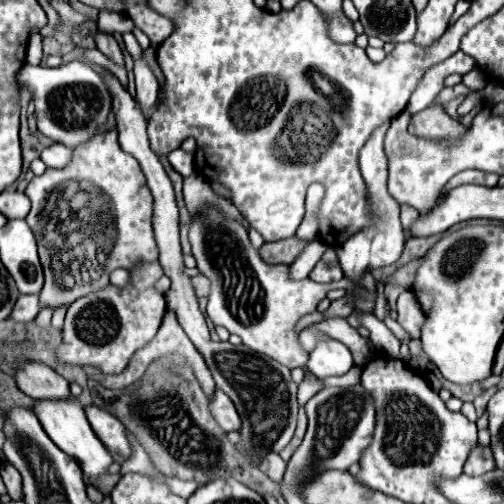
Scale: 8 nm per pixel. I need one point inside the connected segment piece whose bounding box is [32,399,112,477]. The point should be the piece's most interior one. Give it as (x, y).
(65, 423)

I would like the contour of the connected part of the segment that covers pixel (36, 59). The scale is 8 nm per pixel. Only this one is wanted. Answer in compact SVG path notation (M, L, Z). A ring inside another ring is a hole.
M34 33L34 35L30 35L30 41L28 41L26 63L28 65L40 65L40 61L42 61L42 35Z

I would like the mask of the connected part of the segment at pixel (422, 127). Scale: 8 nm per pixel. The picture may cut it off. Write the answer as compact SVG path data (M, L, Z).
M430 105L428 109L412 115L410 133L426 139L456 139L464 135L466 127L452 119L440 105Z

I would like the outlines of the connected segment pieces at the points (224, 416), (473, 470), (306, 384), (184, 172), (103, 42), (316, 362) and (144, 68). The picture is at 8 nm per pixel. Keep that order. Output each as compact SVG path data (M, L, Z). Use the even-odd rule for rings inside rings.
M216 389L212 401L210 401L210 413L214 415L214 419L218 421L218 425L224 431L238 431L240 429L240 415L236 413L234 403L230 401L230 397Z
M476 443L472 447L472 451L468 453L468 459L464 463L464 473L482 475L482 473L488 473L492 469L496 469L496 463L494 463L494 455L492 455L490 445L480 447L480 443Z
M305 378L298 386L297 400L300 406L304 406L323 386L321 380Z
M176 149L168 155L170 165L174 167L174 171L178 171L182 177L188 177L194 173L194 157L192 153L186 153L182 149Z
M96 31L96 33L94 33L94 41L96 41L96 47L98 47L106 57L110 57L114 63L118 63L118 65L124 67L122 51L120 51L120 47L118 47L118 43L116 43L116 39L114 39L112 35L102 33L102 31Z
M328 339L316 345L316 349L310 353L310 361L306 367L318 379L324 379L332 375L344 375L350 371L352 365L354 361L348 347L336 339Z
M144 59L134 63L134 75L136 75L136 105L146 115L150 107L154 107L158 99L158 81Z

